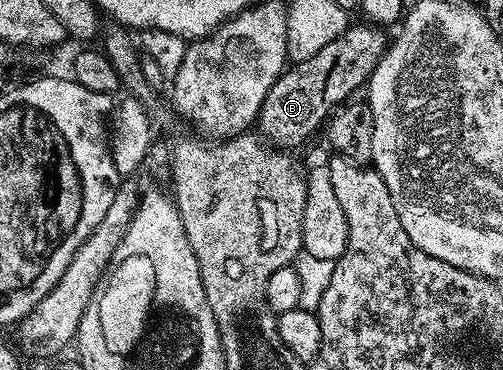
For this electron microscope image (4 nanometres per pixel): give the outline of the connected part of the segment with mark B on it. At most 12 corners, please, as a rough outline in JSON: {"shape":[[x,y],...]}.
{"shape":[[348,26],[291,63],[269,89],[257,131],[299,147],[371,78],[384,28]]}

